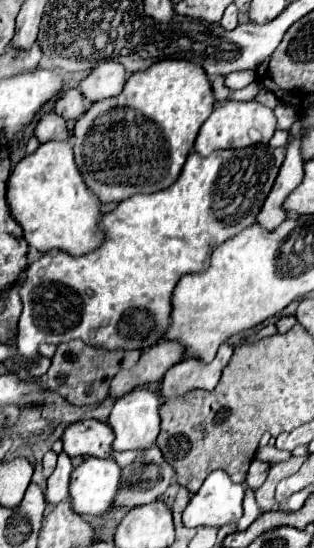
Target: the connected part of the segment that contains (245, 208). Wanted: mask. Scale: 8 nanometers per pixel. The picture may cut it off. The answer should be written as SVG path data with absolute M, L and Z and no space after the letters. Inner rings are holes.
M251 145L235 151L219 151L209 157L191 153L173 187L153 195L133 195L101 217L103 243L93 253L75 257L65 251L49 251L39 261L31 263L19 289L23 301L17 331L19 357L35 361L41 343L59 345L73 339L107 349L147 349L157 343L169 327L173 287L183 275L205 271L217 245L255 223L281 169L285 149L287 147L273 149L269 145Z

